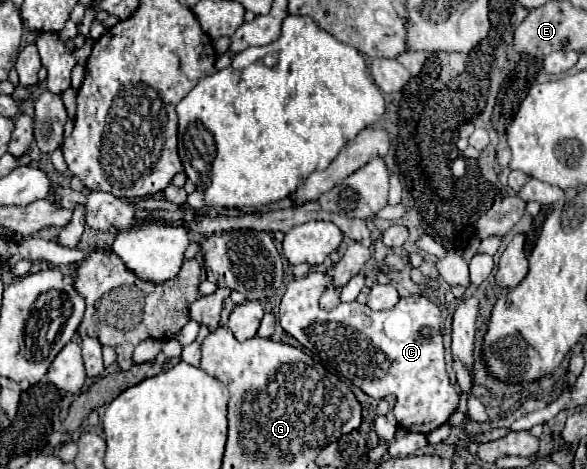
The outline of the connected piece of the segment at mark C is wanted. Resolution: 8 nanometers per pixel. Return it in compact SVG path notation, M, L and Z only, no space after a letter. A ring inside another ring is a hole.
M310 272L304 278L296 278L288 284L286 294L282 296L280 308L278 308L278 320L284 332L294 336L302 346L306 346L314 356L320 358L322 366L330 372L336 372L350 380L354 386L364 390L368 396L380 400L388 394L396 396L394 416L398 424L404 430L410 432L422 432L428 434L434 428L448 422L448 418L458 410L460 396L456 388L448 380L448 372L444 368L444 346L442 346L442 310L430 302L426 296L408 296L400 298L400 302L392 310L384 312L372 312L366 304L350 302L350 304L338 304L330 312L322 310L318 306L320 294L324 292L324 286L330 284L324 272Z

